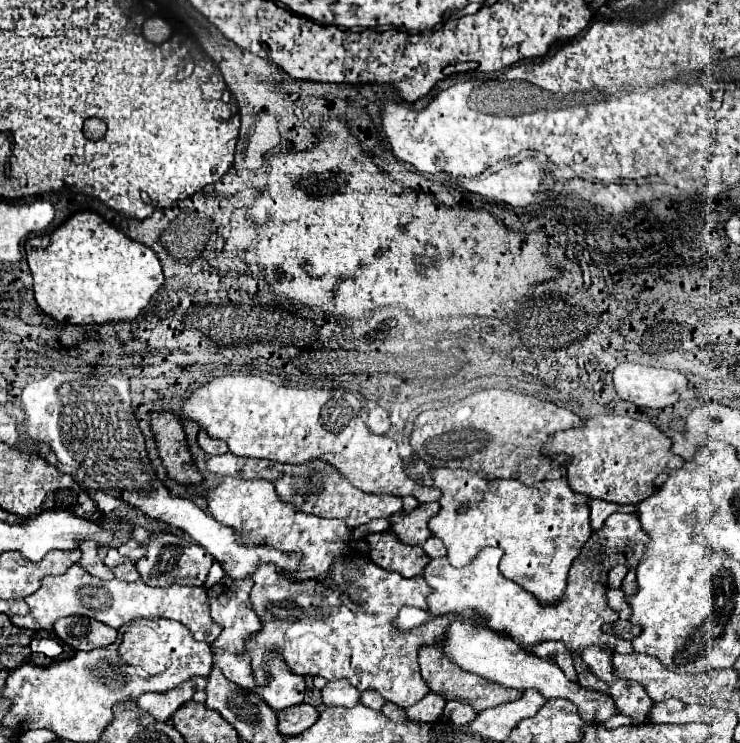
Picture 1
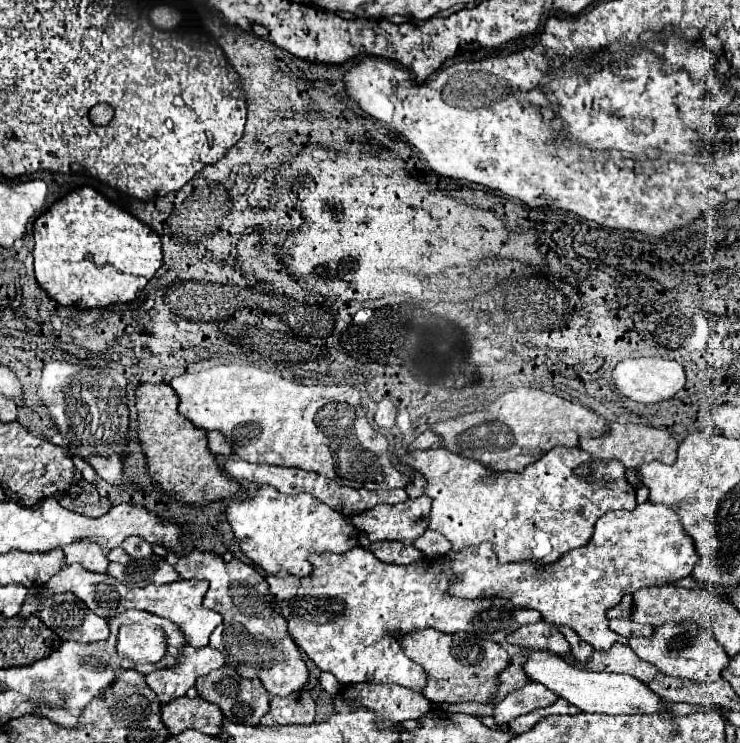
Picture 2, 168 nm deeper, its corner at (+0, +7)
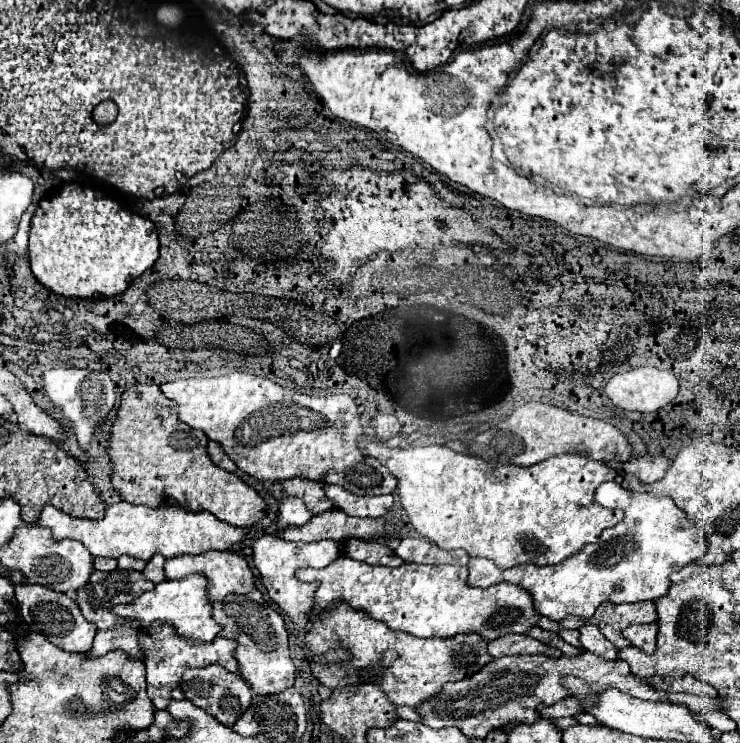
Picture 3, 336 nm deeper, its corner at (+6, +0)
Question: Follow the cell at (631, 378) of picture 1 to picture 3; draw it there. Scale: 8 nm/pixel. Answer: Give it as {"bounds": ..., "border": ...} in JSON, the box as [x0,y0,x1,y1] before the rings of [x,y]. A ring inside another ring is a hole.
{"bounds":[606,367,678,413],"border":[[[636,367],[614,375],[606,383],[608,399],[626,411],[652,413],[666,407],[678,395],[678,379],[654,367]]]}

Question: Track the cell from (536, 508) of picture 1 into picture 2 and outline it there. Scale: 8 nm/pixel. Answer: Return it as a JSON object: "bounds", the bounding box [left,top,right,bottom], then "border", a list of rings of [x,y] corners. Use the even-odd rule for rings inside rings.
{"bounds":[400,446,636,568],"border":[[[556,446],[546,452],[540,460],[530,464],[524,472],[492,472],[484,468],[480,462],[470,458],[460,458],[458,454],[450,454],[444,448],[416,450],[412,454],[402,454],[400,462],[418,470],[426,476],[428,488],[426,494],[432,498],[430,512],[430,530],[440,532],[450,544],[454,552],[460,552],[468,546],[476,546],[480,542],[492,542],[494,552],[500,562],[532,562],[538,568],[554,564],[562,558],[562,554],[584,546],[592,532],[594,524],[608,510],[634,510],[636,508],[636,492],[626,480],[626,470],[618,462],[594,464],[594,476],[590,480],[574,476],[572,470],[590,462],[590,456],[580,448]]]}

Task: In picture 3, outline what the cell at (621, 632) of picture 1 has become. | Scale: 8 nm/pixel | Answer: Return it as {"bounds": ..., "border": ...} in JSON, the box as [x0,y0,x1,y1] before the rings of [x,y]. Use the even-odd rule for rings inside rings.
{"bounds":[624,623,658,653],"border":[[[658,623],[632,625],[624,631],[624,637],[628,637],[634,647],[640,647],[646,653],[652,653],[656,649],[656,633],[658,633]]]}

